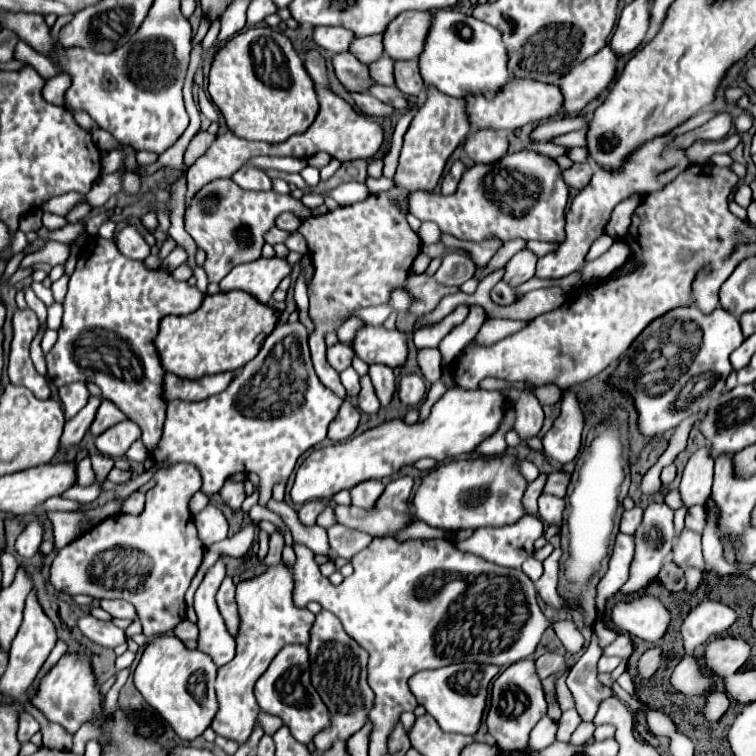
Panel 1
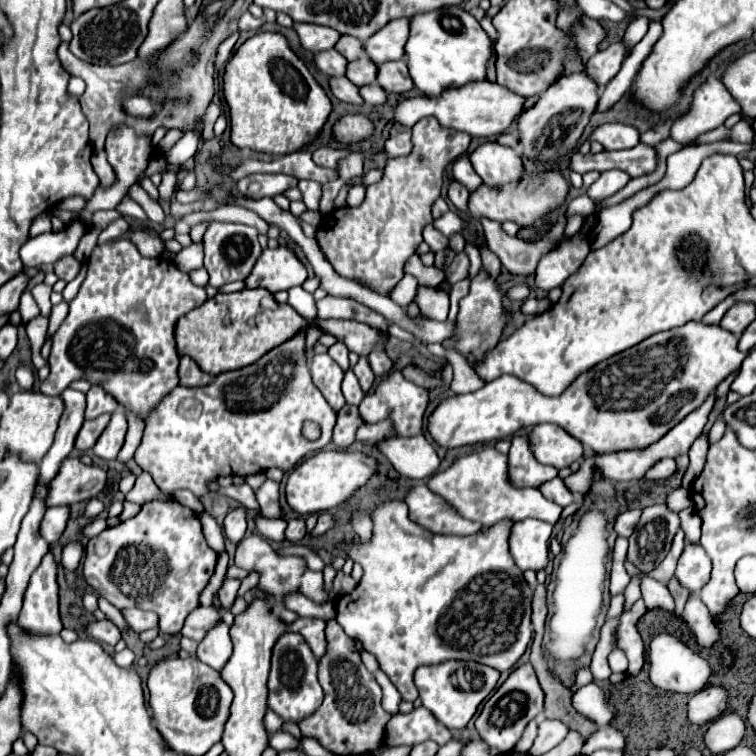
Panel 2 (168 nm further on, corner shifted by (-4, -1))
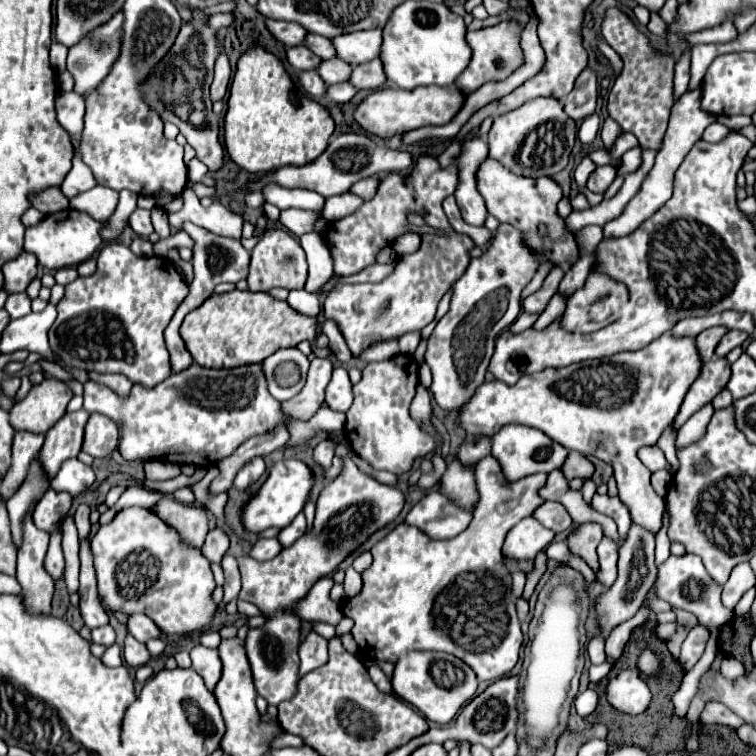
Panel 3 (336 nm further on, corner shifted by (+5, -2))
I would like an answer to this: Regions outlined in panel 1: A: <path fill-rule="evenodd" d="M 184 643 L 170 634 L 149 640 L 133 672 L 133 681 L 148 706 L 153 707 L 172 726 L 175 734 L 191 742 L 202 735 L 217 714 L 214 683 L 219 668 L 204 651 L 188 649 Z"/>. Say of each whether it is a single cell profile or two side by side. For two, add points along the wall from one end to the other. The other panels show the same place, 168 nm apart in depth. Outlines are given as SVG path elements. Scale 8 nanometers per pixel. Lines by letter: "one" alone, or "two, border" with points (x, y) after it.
A: one

